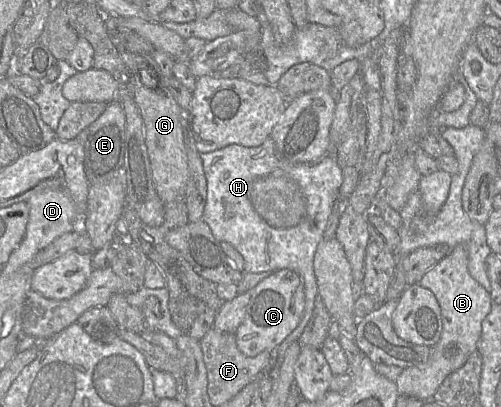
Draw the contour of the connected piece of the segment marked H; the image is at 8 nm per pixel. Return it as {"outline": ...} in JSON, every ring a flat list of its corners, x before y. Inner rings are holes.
{"outline":[[271,136,268,137,265,140,265,142,258,147,245,147,237,144,228,145,222,149,218,149,213,152,209,152,205,154,202,153,201,159,203,162,203,168,207,180,207,199,206,199,206,204,204,207,202,219,208,224,208,226,212,231,212,234,219,242,224,241,230,243,243,256,245,261,243,272,262,273,262,272,269,271,273,273,275,271,279,271,282,269,290,269,299,273,304,280,305,309,304,309,303,317,299,322,299,324,297,325,297,327,293,330,293,332,291,332,280,345,278,345,274,350,271,351,272,357,271,357,270,364,268,366,268,370,266,372,268,373,271,368,280,368,285,358,287,349,290,347,290,345,293,342,299,340,302,332,306,328,313,314,313,310,315,307,315,299,319,295,317,278,314,272,314,257,315,257,317,247,320,241,324,237,324,230,327,226,330,213,333,209,335,202,338,199,339,188,343,182,342,170,338,165,336,157,331,153,325,155,321,160,319,160,316,163,298,163,298,164,290,163,278,156,275,142,271,138]]}

